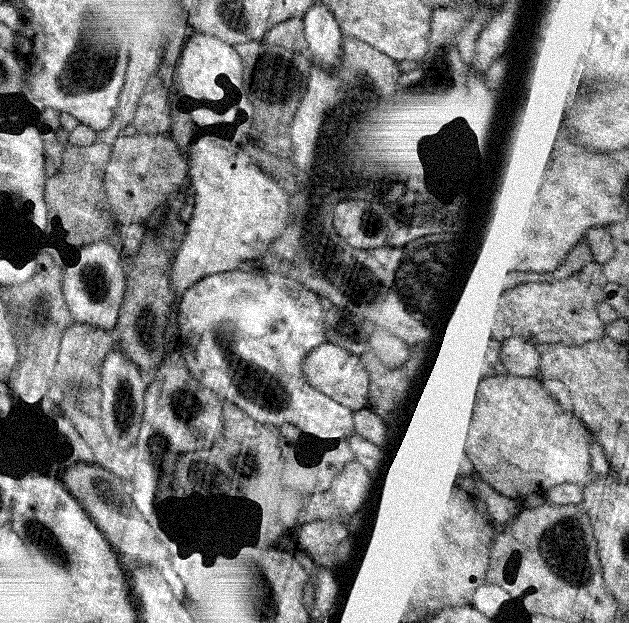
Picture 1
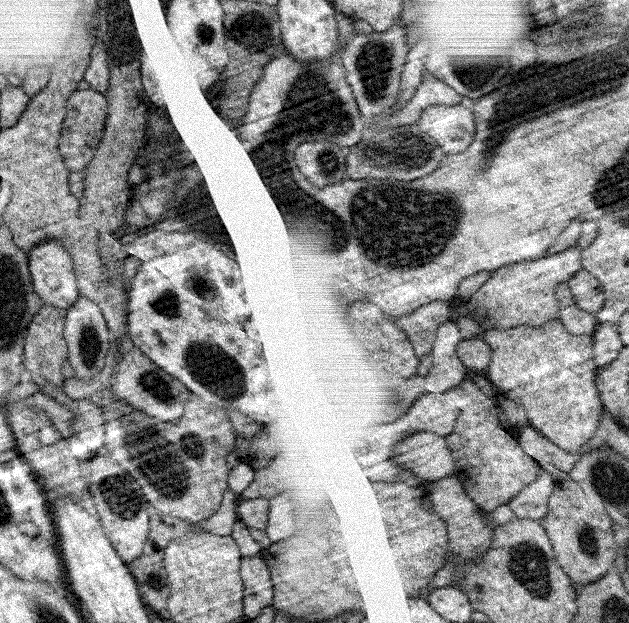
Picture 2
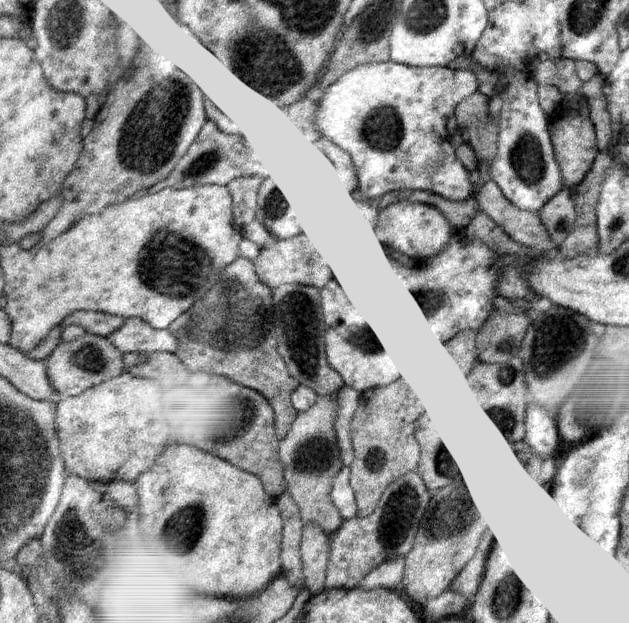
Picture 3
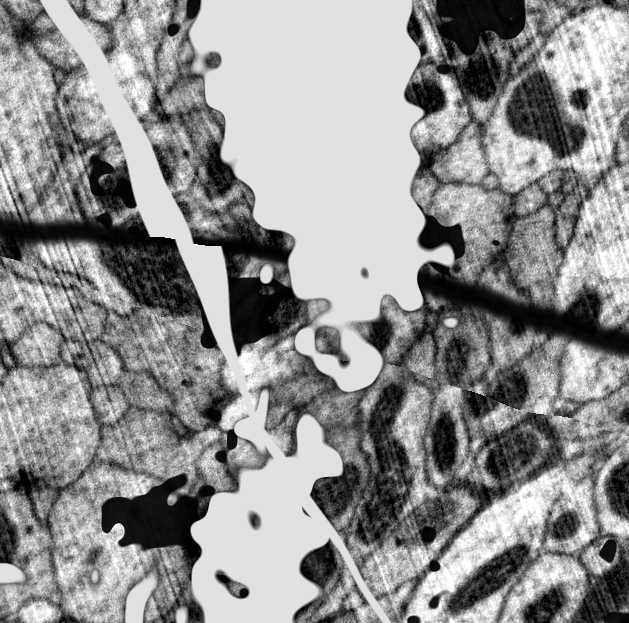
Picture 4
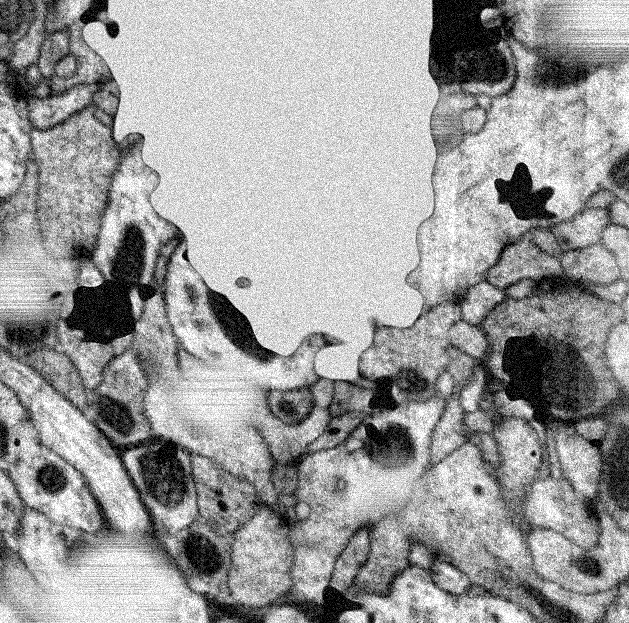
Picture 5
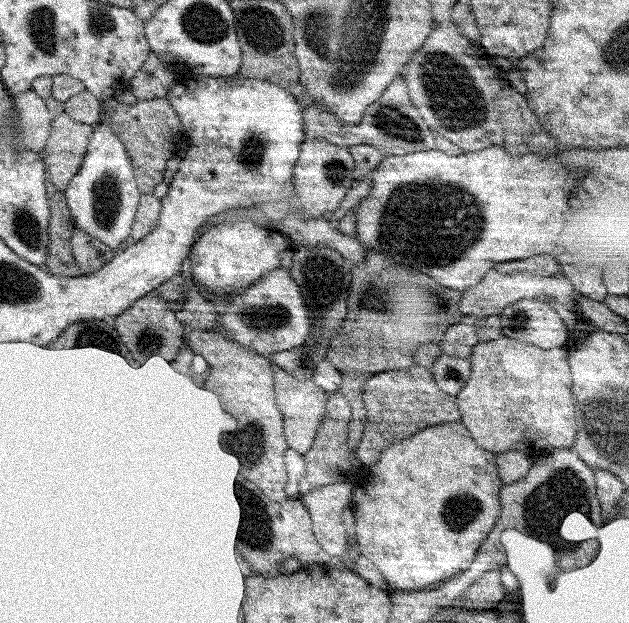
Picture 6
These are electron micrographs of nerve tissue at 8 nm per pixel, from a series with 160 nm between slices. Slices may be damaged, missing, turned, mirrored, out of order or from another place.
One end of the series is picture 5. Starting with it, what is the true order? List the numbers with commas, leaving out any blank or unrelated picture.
5, 2, 1, 4, 6, 3

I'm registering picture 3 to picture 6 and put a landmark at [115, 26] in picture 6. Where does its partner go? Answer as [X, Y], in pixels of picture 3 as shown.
[510, 13]

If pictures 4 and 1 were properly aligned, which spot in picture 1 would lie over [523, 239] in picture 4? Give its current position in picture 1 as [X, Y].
[85, 179]

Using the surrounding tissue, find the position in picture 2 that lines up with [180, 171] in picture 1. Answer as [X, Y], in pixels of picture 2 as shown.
[125, 132]

